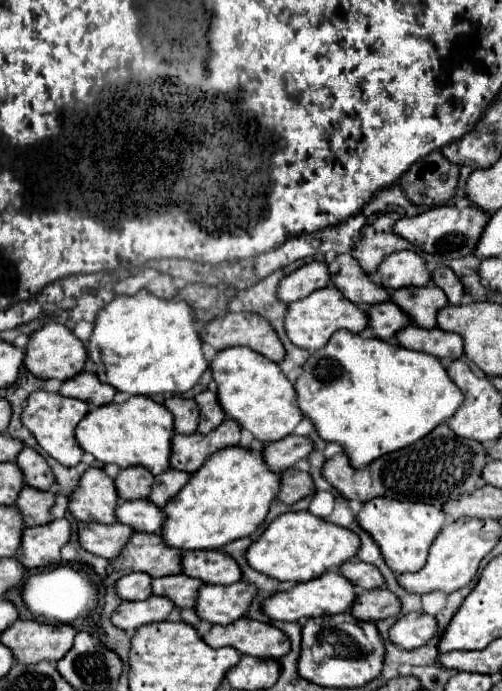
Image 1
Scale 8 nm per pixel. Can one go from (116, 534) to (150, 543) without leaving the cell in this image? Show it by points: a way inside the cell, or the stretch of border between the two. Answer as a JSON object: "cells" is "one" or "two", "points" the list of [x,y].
{"cells":"two","points":[[110,561],[114,561],[115,557],[119,556],[119,553],[121,553],[123,547],[127,545],[128,538],[132,537],[134,531]]}

